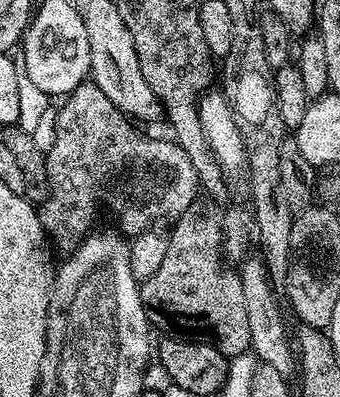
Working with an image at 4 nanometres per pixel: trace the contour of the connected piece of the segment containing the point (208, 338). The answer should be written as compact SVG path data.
M198 198L171 225L166 258L162 266L148 280L140 284L140 297L149 325L168 338L187 338L212 344L226 357L242 356L251 349L250 322L246 319L246 298L242 294L242 282L235 271L224 268L222 259L222 212L204 198Z

